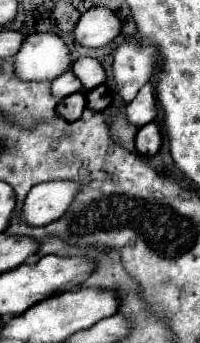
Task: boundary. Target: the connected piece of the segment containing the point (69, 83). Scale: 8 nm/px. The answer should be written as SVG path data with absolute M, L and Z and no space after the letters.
M66 72L52 82L52 94L58 96L60 100L74 92L82 92L82 82L78 82L78 78L72 72Z

